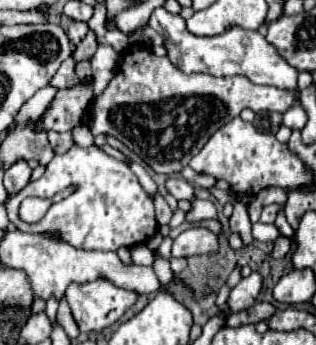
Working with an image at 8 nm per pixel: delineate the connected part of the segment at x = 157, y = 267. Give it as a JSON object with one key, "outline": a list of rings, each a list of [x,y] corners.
{"outline":[[[158,259],[154,261],[154,271],[156,271],[156,277],[162,285],[168,285],[172,279],[174,279],[174,273],[170,269],[170,261],[168,259]]]}

